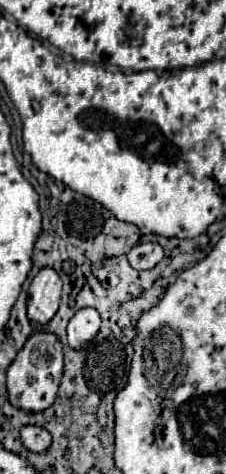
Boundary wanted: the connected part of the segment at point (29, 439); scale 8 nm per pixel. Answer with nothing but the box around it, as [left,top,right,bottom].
[22,426,52,452]

